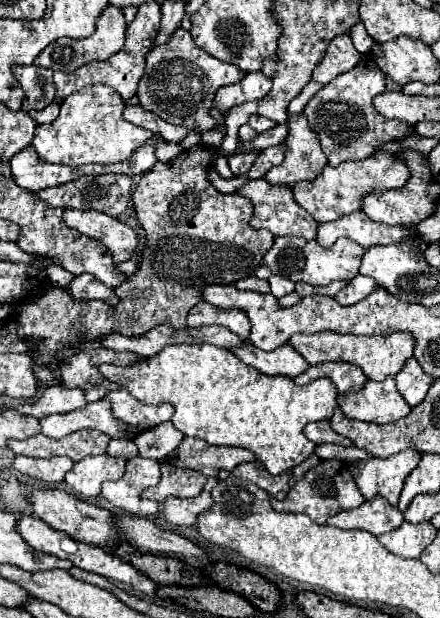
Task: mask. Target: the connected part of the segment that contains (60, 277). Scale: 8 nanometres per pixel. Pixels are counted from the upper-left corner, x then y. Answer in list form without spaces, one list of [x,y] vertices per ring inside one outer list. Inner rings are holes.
[[[51,265],[51,267],[47,269],[47,275],[49,275],[49,279],[53,281],[53,285],[59,285],[59,287],[67,287],[67,285],[73,281],[73,273],[69,273],[67,269],[57,267],[57,265]]]

